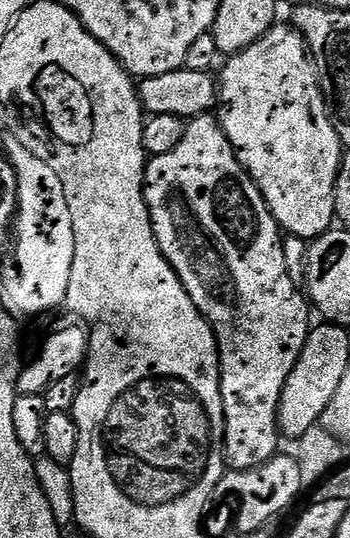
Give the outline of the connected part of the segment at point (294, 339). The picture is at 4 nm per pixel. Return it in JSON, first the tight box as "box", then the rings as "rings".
{"box":[144,115,310,471],"rings":[[[212,115],[191,118],[184,126],[182,143],[178,143],[178,147],[174,147],[174,151],[166,151],[166,155],[158,155],[147,162],[144,171],[144,198],[152,216],[152,230],[162,255],[170,263],[170,267],[176,272],[180,282],[186,287],[190,299],[194,299],[198,311],[204,313],[204,318],[211,323],[213,331],[216,332],[216,344],[220,346],[220,388],[224,404],[224,464],[232,471],[246,471],[262,467],[272,457],[277,456],[279,449],[276,448],[279,447],[280,441],[282,442],[280,424],[278,424],[278,407],[284,394],[286,379],[290,379],[290,371],[294,371],[294,363],[298,363],[298,355],[306,343],[310,328],[310,320],[308,321],[310,305],[305,294],[301,290],[301,294],[296,290],[297,278],[288,273],[281,227],[274,219],[266,199],[252,181],[251,175],[244,170],[242,163],[236,157],[234,147],[230,143],[230,139],[226,139],[219,120]]]}

